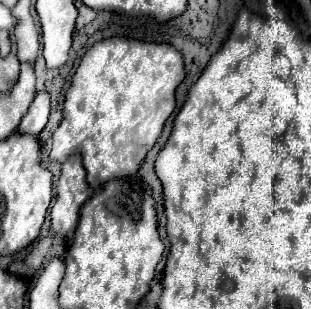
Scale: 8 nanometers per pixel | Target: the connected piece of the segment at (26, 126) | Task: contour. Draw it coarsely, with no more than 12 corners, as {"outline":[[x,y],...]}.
{"outline":[[38,92],[18,132],[38,136],[48,122],[50,98]]}

